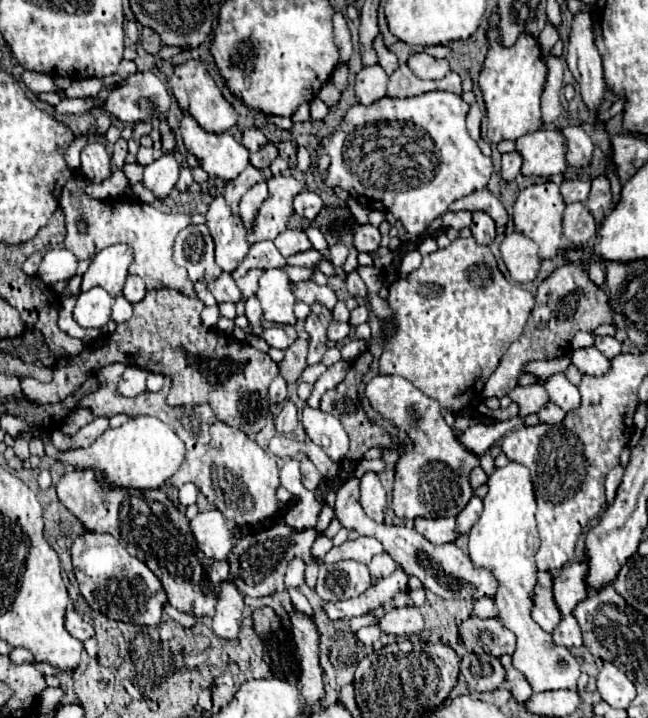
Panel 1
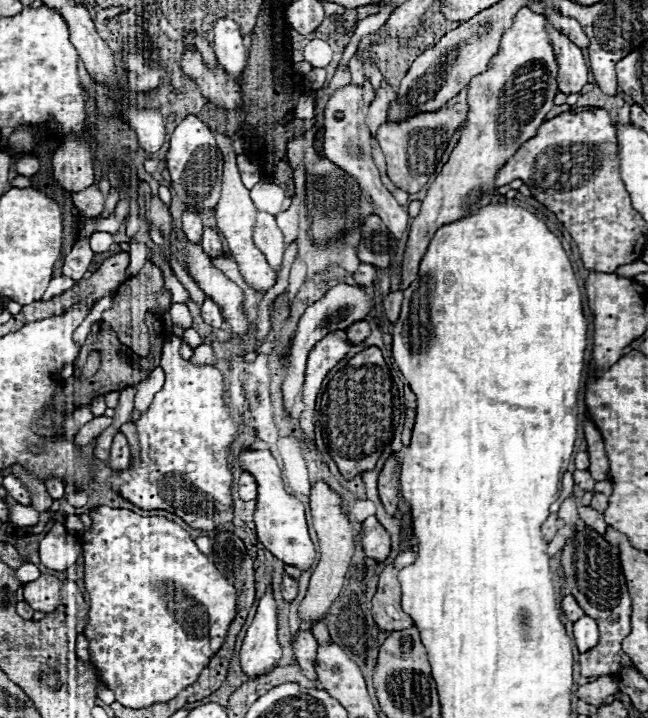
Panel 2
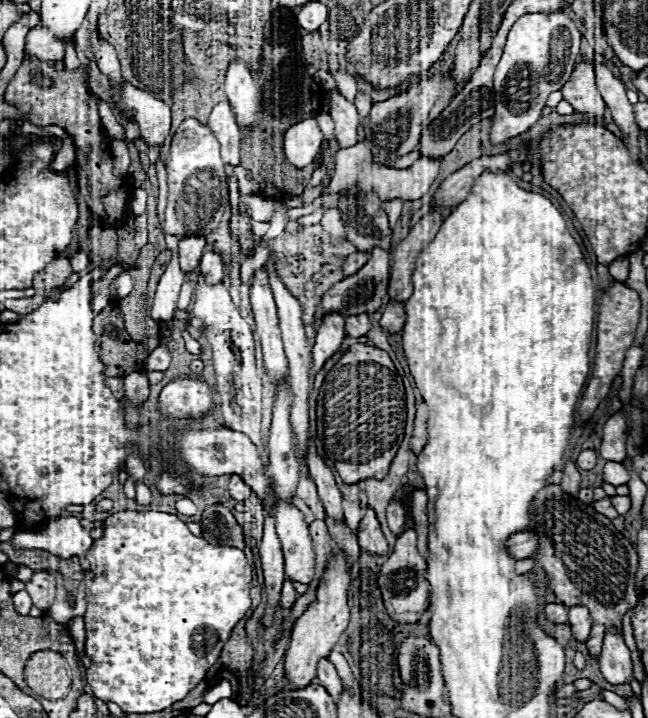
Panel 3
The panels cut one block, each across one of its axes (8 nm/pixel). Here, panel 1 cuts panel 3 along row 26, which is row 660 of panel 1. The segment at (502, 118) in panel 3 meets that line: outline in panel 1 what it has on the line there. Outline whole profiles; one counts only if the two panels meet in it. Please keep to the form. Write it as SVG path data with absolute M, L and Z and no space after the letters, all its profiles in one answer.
M510 462L506 468L494 470L488 478L488 494L484 498L484 512L480 520L468 532L468 556L476 568L486 568L498 580L494 604L498 608L498 620L502 626L516 634L518 646L512 654L512 666L520 670L530 682L534 692L576 688L580 676L580 664L572 652L552 642L552 634L544 632L530 616L534 608L536 586L536 562L534 556L540 546L536 530L536 498L532 490L530 472L526 466Z

